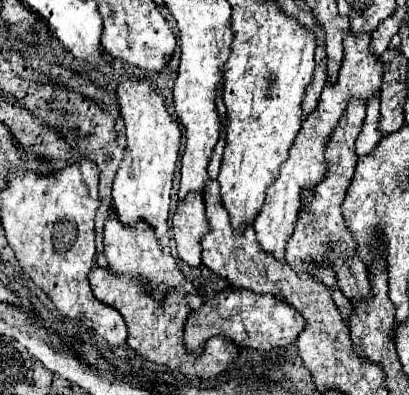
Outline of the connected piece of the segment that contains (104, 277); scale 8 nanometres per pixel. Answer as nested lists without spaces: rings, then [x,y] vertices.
[[[97,265],[89,273],[89,283],[91,283],[95,299],[117,309],[123,315],[127,329],[129,329],[127,345],[135,353],[139,353],[145,361],[165,365],[171,371],[179,371],[179,373],[187,359],[191,359],[195,363],[195,357],[185,355],[187,349],[185,349],[185,343],[181,341],[183,339],[183,321],[189,313],[189,307],[185,305],[185,299],[181,295],[171,293],[163,303],[155,303],[151,299],[151,295],[139,291],[139,287],[135,287],[135,283],[131,283],[127,279],[115,279],[109,273],[109,269],[101,269]]]

